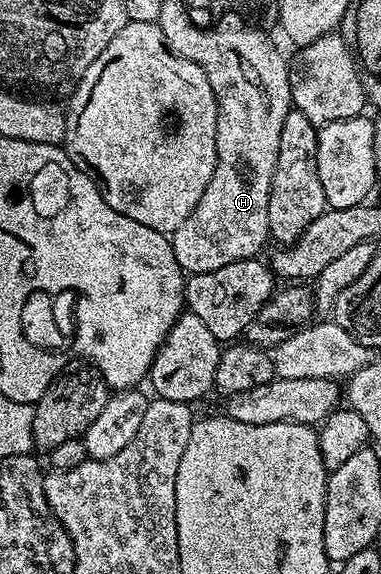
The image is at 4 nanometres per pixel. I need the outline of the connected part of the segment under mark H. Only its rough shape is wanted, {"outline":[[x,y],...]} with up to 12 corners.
{"outline":[[285,104],[223,120],[217,167],[171,236],[186,275],[256,258]]}

